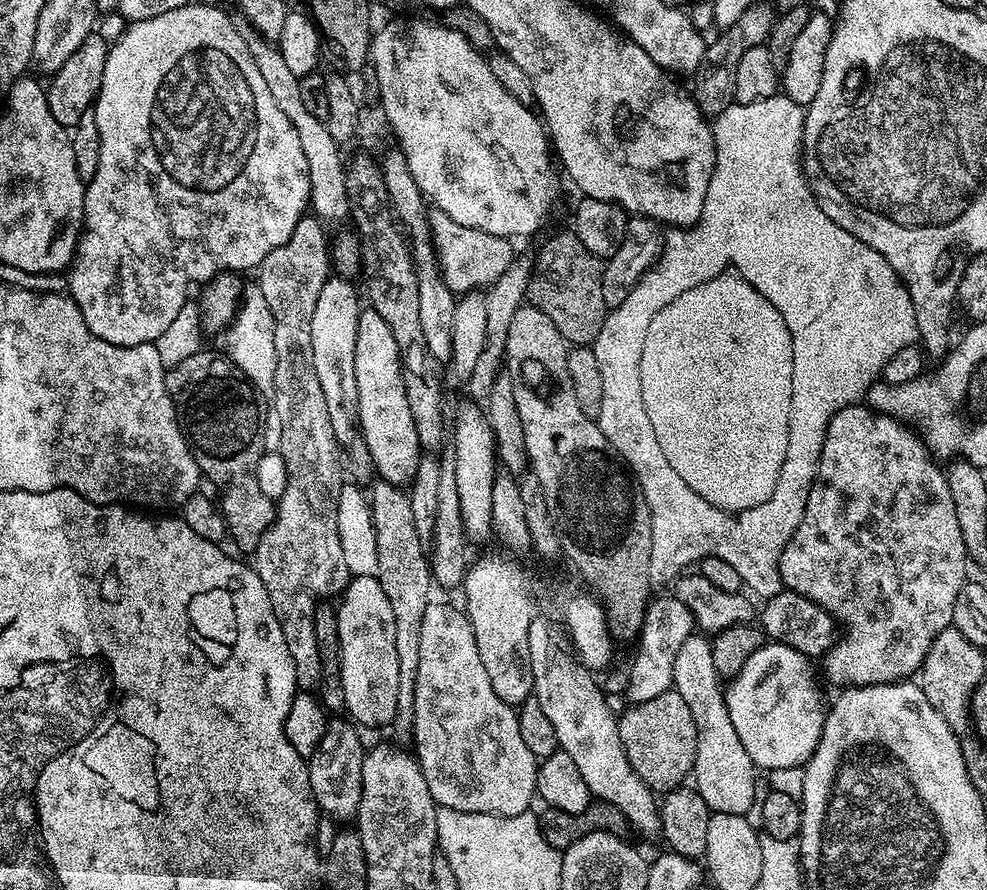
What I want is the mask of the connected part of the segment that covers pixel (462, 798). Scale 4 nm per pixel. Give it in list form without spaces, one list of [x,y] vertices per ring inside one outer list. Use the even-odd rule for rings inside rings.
[[[430,602],[422,617],[410,736],[413,741],[416,739],[414,755],[436,805],[459,812],[495,816],[522,814],[533,807],[538,758],[526,747],[518,730],[516,713],[517,709],[502,702],[502,698],[494,694],[494,686],[490,686],[490,674],[486,674],[486,666],[482,666],[482,654],[478,654],[478,642],[474,642],[467,611],[452,604]]]

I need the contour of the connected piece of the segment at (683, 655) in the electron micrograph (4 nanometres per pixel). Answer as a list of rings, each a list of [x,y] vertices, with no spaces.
[[[694,634],[682,642],[682,650],[678,650],[674,657],[672,688],[682,694],[686,706],[690,706],[690,714],[694,714],[694,726],[698,730],[698,746],[690,777],[696,792],[711,813],[747,817],[751,808],[753,811],[758,804],[758,769],[750,754],[746,754],[746,746],[742,746],[742,738],[738,738],[734,722],[730,722],[730,710],[724,701],[725,685],[718,670],[714,670],[714,650],[707,635]]]

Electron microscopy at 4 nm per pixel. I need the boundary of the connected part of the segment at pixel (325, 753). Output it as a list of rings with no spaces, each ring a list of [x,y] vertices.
[[[336,718],[329,723],[322,742],[318,742],[318,750],[314,750],[314,754],[307,757],[306,760],[310,774],[310,790],[312,797],[316,799],[316,806],[325,817],[336,822],[351,821],[362,802],[362,762],[366,751],[366,744],[360,741],[359,734],[361,735],[361,733],[347,719],[344,719],[345,721],[340,719],[344,718]]]

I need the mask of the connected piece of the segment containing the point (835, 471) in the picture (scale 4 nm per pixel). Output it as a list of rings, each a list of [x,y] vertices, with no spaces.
[[[863,403],[851,404],[842,410],[836,411],[834,418],[828,423],[828,429],[824,431],[824,445],[820,451],[820,464],[816,467],[816,476],[812,479],[812,487],[808,489],[808,497],[806,498],[806,506],[804,507],[804,513],[802,514],[802,522],[798,522],[798,530],[794,530],[790,542],[786,542],[786,546],[782,550],[782,558],[780,559],[780,577],[784,583],[784,588],[789,592],[802,594],[802,598],[810,598],[810,602],[822,606],[822,610],[826,610],[832,617],[834,617],[837,625],[842,629],[836,643],[833,644],[830,651],[822,657],[824,672],[828,675],[829,682],[837,684],[837,689],[843,690],[854,687],[861,688],[862,686],[870,686],[871,684],[895,684],[915,677],[917,673],[919,673],[922,662],[930,650],[930,646],[934,646],[934,638],[938,638],[938,634],[942,634],[942,630],[952,627],[954,602],[958,599],[958,590],[962,590],[962,586],[969,579],[968,568],[970,569],[968,551],[962,542],[962,529],[958,526],[958,514],[954,514],[954,498],[950,498],[948,477],[945,469],[937,463],[932,453],[924,447],[923,439],[921,439],[921,437],[917,435],[909,425],[894,419],[892,416],[886,415],[885,412],[878,412],[874,408],[869,408]]]

